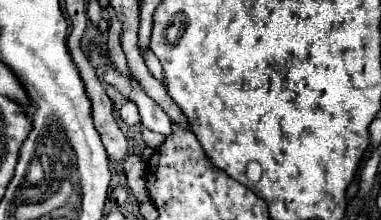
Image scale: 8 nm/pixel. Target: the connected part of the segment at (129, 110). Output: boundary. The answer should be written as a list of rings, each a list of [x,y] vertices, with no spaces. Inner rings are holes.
[[[127,101],[123,104],[123,108],[119,110],[119,114],[121,114],[121,120],[129,125],[135,125],[140,122],[138,108],[136,104],[131,101]]]

